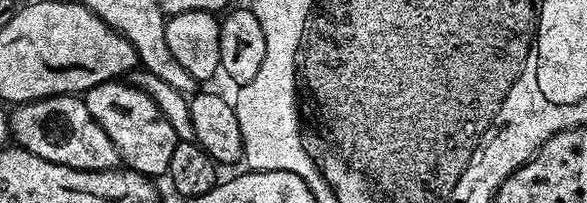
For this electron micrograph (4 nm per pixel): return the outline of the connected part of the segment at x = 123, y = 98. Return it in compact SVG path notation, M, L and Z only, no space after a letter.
M113 81L92 87L83 92L82 98L86 109L90 109L90 117L94 117L94 121L106 129L106 137L114 141L125 168L149 177L167 176L170 157L178 140L170 121L146 92L129 86L127 82Z

